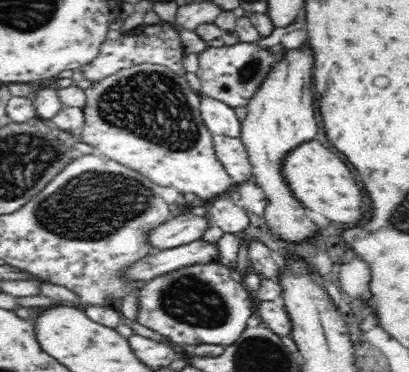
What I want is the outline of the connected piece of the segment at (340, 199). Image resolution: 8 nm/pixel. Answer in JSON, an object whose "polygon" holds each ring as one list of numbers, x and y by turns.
{"polygon":[[316,139,302,142,296,148,292,148,284,156,280,171,295,199,306,208,323,214,328,220,334,220,334,222,356,224,358,220,362,220,364,196,352,176,352,170,346,166,342,158,336,156]]}

